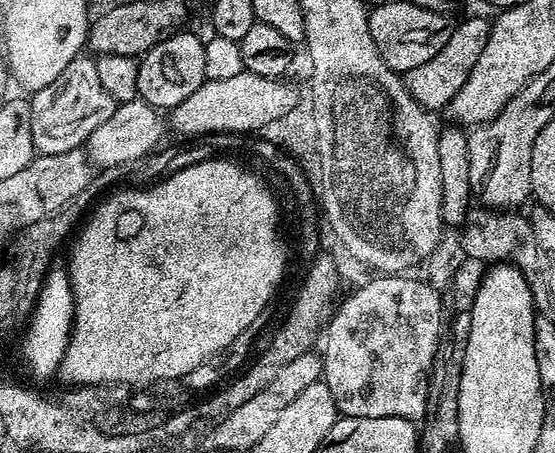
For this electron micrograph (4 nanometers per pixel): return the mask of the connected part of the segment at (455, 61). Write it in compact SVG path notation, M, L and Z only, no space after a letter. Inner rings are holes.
M470 16L463 24L455 23L452 38L444 42L444 50L440 50L440 54L404 73L407 90L427 112L434 114L437 113L437 108L449 109L452 98L460 94L460 86L468 82L468 74L472 74L472 66L476 66L476 61L480 59L480 54L488 42L490 25L491 21L482 16Z

